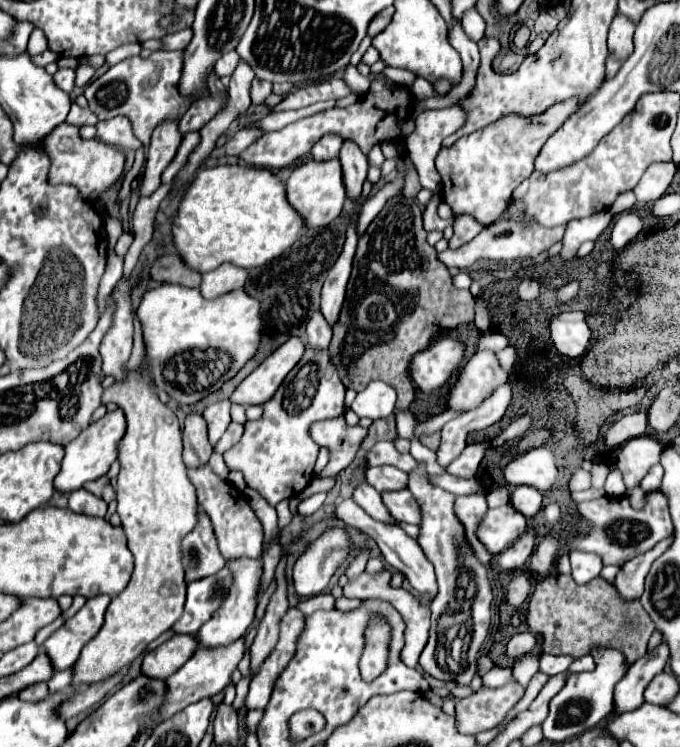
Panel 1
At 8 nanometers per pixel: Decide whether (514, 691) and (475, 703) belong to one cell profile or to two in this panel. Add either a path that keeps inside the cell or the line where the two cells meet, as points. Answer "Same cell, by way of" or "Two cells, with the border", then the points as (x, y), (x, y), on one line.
Same cell, by way of (493, 697)

